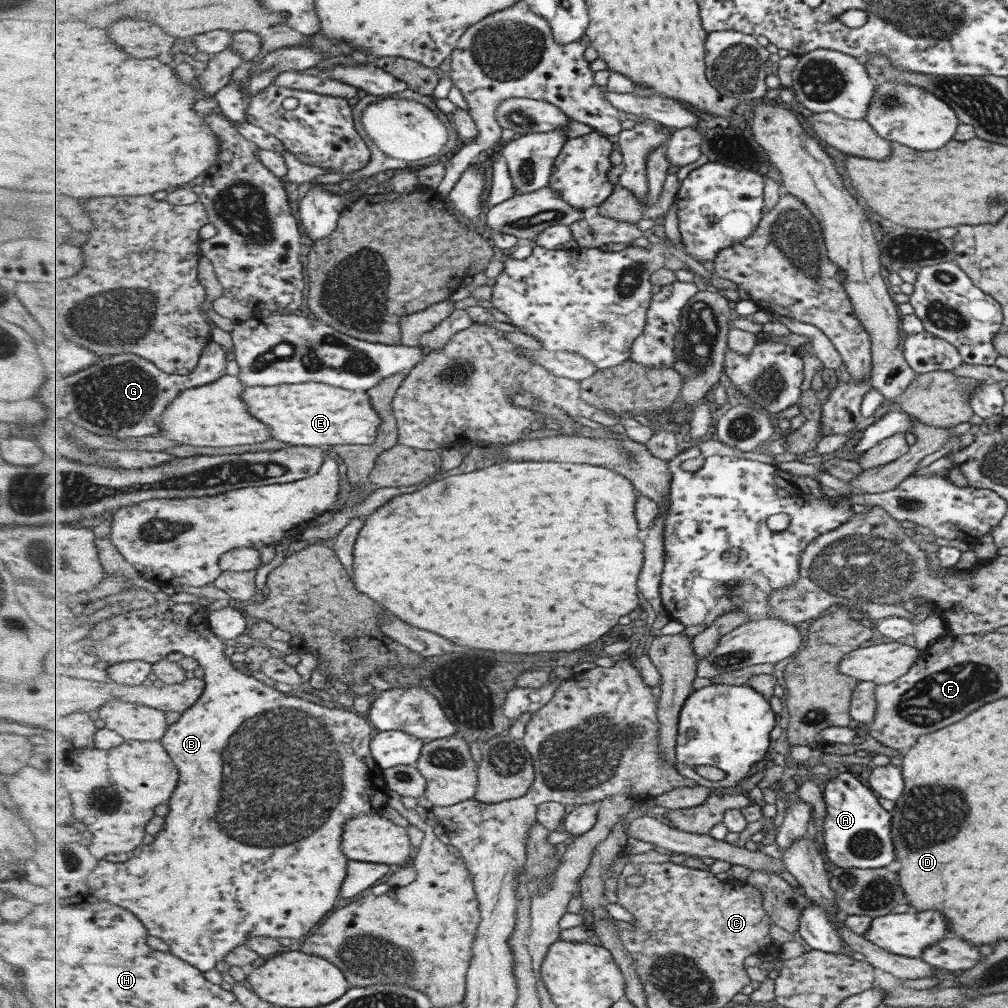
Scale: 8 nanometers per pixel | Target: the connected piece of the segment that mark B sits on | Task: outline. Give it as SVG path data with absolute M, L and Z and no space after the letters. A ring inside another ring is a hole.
M162 591L156 592L155 598L155 604L143 609L113 615L112 618L109 617L97 623L89 631L70 635L68 642L68 657L89 661L100 660L108 666L129 662L130 660L156 663L167 658L171 652L180 652L184 656L192 656L197 660L204 669L206 679L206 688L200 699L189 710L182 713L177 722L169 726L168 734L161 741L164 748L168 750L169 757L172 757L173 763L180 770L180 784L177 785L175 794L173 794L173 800L168 802L171 812L165 818L163 832L155 838L153 844L143 844L139 850L135 850L135 854L131 853L129 859L124 863L94 859L95 866L87 876L88 887L86 893L92 899L107 901L136 913L142 921L145 920L145 926L149 928L149 934L162 938L170 946L171 953L188 961L189 964L201 969L202 972L207 972L207 970L213 970L221 960L226 959L232 950L246 944L250 935L289 939L301 938L301 936L307 937L307 934L321 922L321 918L325 918L333 910L333 906L337 904L337 900L341 896L345 878L348 878L348 858L343 851L345 822L349 818L359 818L364 814L379 814L379 811L387 806L387 802L389 802L390 788L387 781L385 781L384 770L377 765L377 761L373 756L372 741L376 730L366 715L357 716L349 710L331 710L330 707L325 707L325 705L321 705L315 700L290 696L285 692L281 692L277 686L266 686L251 675L239 672L231 664L229 657L224 657L225 650L223 648L225 648L225 644L223 644L221 637L217 636L210 627L208 602L199 599L194 603L175 604L171 600L171 596ZM323 778L325 780L333 778L335 784L339 786L339 790L337 792L323 792Z

